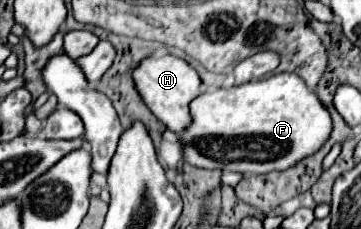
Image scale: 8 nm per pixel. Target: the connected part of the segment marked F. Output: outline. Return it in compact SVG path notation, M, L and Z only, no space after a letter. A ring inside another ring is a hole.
M275 73L267 79L249 81L231 89L205 91L191 103L193 123L181 135L183 141L183 161L203 167L203 169L221 169L229 167L231 171L239 171L243 175L261 175L269 171L283 171L299 163L299 159L319 151L333 131L331 115L319 101L319 97L299 79L299 75L291 73Z

